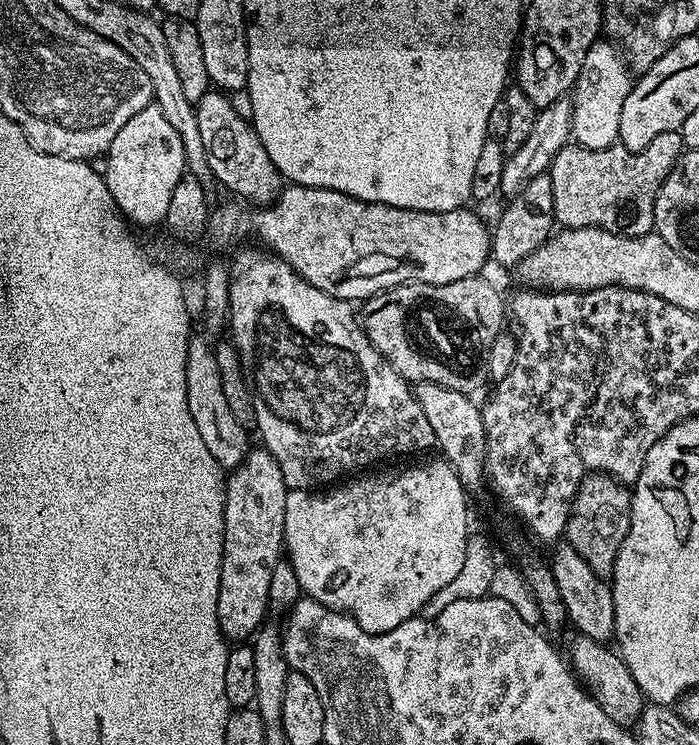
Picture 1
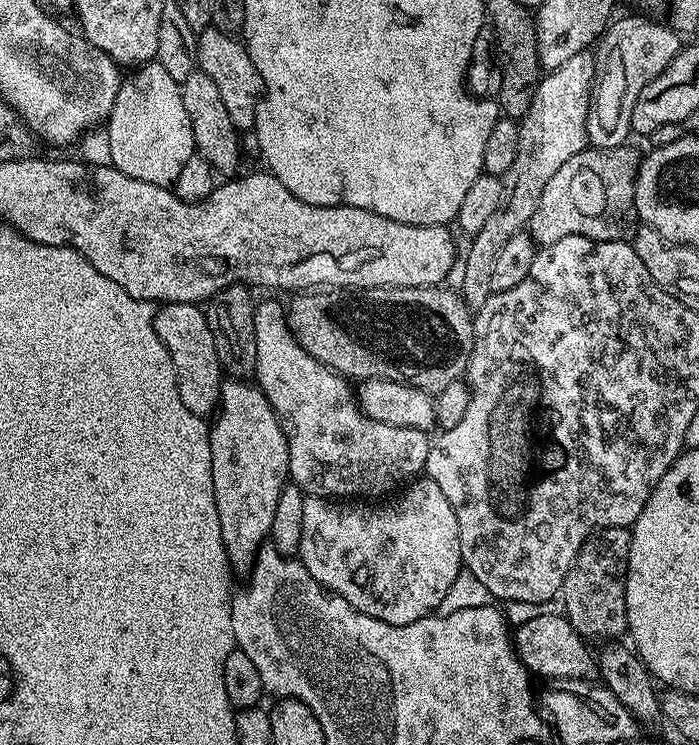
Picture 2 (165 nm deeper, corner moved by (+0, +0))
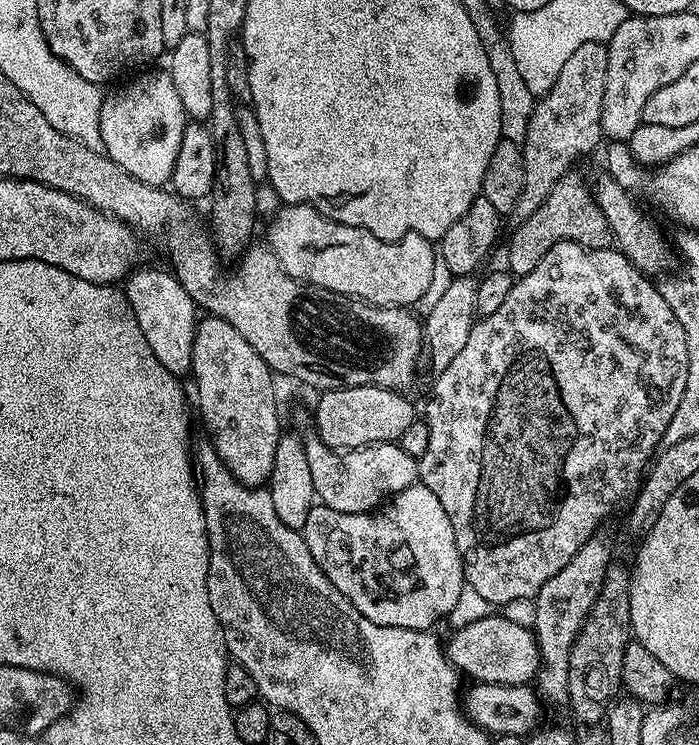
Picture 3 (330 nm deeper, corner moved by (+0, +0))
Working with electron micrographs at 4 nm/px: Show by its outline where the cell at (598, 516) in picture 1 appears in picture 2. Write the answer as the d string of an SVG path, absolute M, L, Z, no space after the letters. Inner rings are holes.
M601 528L592 533L580 548L571 570L566 574L562 597L563 615L585 641L612 642L628 630L626 578L632 534L627 528Z

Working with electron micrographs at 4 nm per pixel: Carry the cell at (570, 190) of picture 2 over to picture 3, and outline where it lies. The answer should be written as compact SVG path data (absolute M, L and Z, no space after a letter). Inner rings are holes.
M569 174L560 179L554 190L546 194L546 202L542 202L542 206L538 206L538 210L534 210L530 218L519 221L515 226L516 233L508 240L506 268L516 278L530 274L530 270L538 266L546 250L550 250L550 246L560 240L578 242L587 248L607 248L613 243L612 231L602 210L596 205L595 198L592 197L591 187L587 183L583 184L576 174Z

